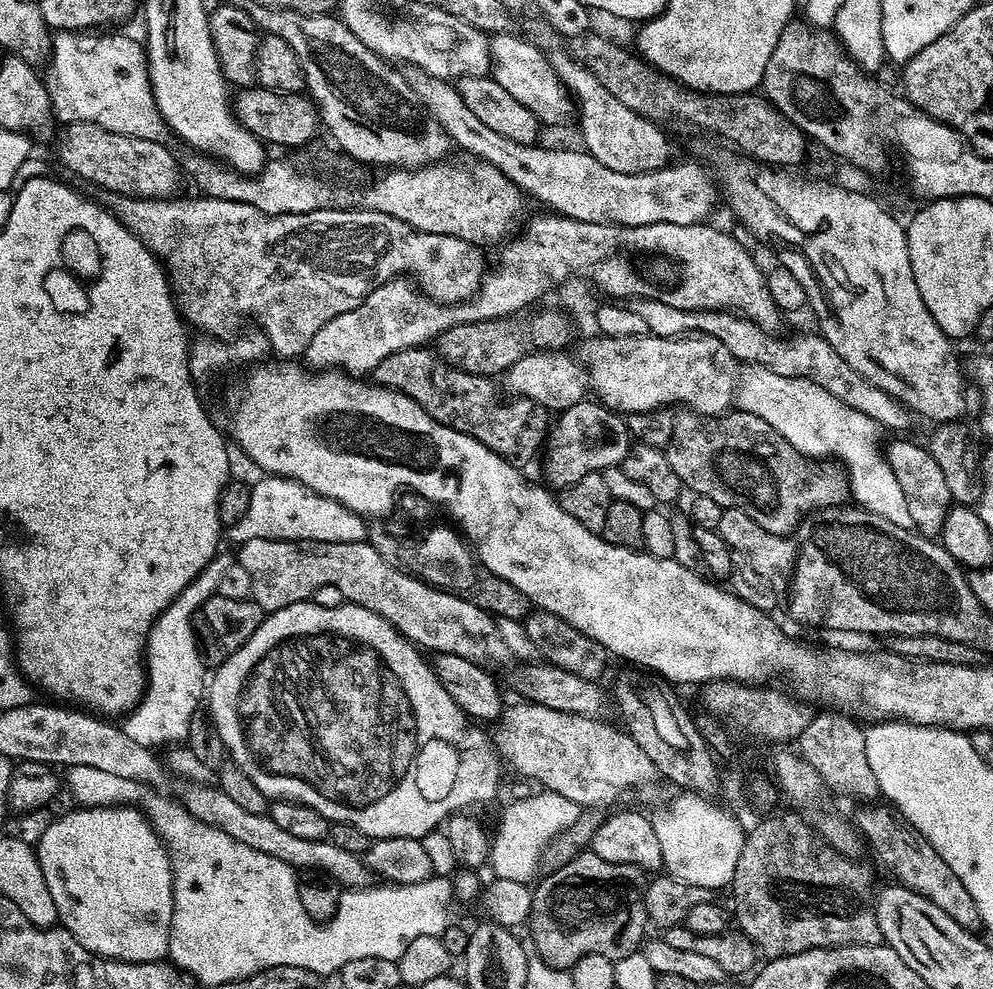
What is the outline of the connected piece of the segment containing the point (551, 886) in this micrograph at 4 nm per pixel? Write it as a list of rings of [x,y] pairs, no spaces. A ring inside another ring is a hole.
[[[584,850],[581,856],[574,857],[569,864],[562,865],[557,872],[550,873],[544,881],[542,880],[535,885],[532,893],[532,913],[526,928],[527,931],[532,931],[535,955],[552,968],[571,970],[578,962],[578,958],[586,958],[586,954],[602,954],[615,962],[641,947],[645,939],[644,928],[649,927],[644,905],[646,880],[641,869],[606,862],[590,850]]]

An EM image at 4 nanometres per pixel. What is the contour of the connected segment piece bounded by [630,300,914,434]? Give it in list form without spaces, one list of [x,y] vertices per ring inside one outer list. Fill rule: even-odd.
[[[657,300],[631,301],[632,311],[637,312],[646,322],[649,333],[653,336],[683,336],[685,334],[699,333],[701,336],[713,336],[718,338],[730,350],[730,354],[737,361],[744,364],[760,364],[763,368],[769,368],[774,374],[784,374],[786,378],[806,378],[818,386],[822,386],[838,398],[838,402],[846,402],[854,410],[866,414],[866,418],[874,418],[881,429],[888,428],[892,434],[904,434],[914,421],[913,413],[902,401],[895,400],[886,390],[874,386],[874,382],[866,382],[854,366],[849,366],[826,342],[823,336],[796,336],[793,340],[779,340],[779,335],[764,332],[752,320],[744,316],[738,316],[734,312],[691,312],[690,310],[674,310],[672,306],[666,306]]]

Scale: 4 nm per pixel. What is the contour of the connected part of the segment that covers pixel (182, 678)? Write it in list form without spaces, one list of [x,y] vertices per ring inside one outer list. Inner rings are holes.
[[[217,553],[152,625],[146,645],[145,694],[137,707],[122,720],[124,731],[136,742],[154,748],[156,744],[183,743],[187,739],[203,694],[205,697],[208,680],[194,630],[194,614],[197,615],[205,602],[217,595],[223,575],[235,562],[233,555]]]

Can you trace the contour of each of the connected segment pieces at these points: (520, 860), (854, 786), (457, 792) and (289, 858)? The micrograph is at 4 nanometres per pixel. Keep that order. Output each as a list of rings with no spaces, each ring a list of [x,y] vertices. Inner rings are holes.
[[[547,790],[537,793],[537,796],[514,801],[500,816],[500,830],[496,837],[495,834],[491,837],[487,861],[494,868],[497,880],[513,880],[523,884],[535,881],[548,843],[572,824],[574,806],[569,800]]]
[[[838,710],[817,711],[806,730],[802,730],[798,752],[810,766],[814,766],[814,770],[818,770],[818,778],[822,778],[824,785],[837,797],[853,796],[856,802],[872,802],[877,799],[880,787],[866,762],[864,731],[852,720],[855,719],[851,715]]]
[[[300,600],[296,604],[291,604],[285,608],[269,611],[264,617],[262,626],[258,626],[258,630],[254,630],[252,637],[241,648],[229,651],[225,655],[228,657],[221,662],[220,669],[216,672],[216,677],[213,675],[210,680],[210,698],[212,694],[212,712],[210,711],[210,716],[215,723],[217,733],[224,739],[229,753],[240,752],[245,748],[252,755],[252,760],[256,763],[256,773],[251,773],[250,780],[254,785],[255,791],[259,792],[261,797],[268,798],[268,796],[272,796],[271,799],[273,801],[293,800],[299,804],[305,804],[314,810],[318,810],[318,814],[322,814],[332,824],[353,824],[354,826],[358,826],[358,830],[362,830],[362,834],[366,834],[372,840],[393,840],[394,838],[414,838],[415,840],[420,840],[426,834],[437,831],[453,813],[463,813],[465,810],[468,810],[471,804],[490,803],[495,798],[496,791],[500,788],[500,764],[496,761],[496,752],[492,749],[492,744],[488,741],[487,734],[480,729],[483,727],[473,723],[470,717],[460,709],[458,702],[454,702],[454,698],[450,696],[446,690],[446,686],[437,678],[435,667],[429,661],[427,664],[424,661],[423,655],[425,656],[425,653],[417,645],[413,644],[412,641],[407,640],[390,621],[378,614],[374,614],[370,610],[366,610],[360,604],[336,602],[329,606],[328,604]],[[240,724],[244,727],[244,736],[242,733],[236,732],[239,730]]]
[[[192,784],[185,796],[182,797],[184,806],[196,820],[202,821],[214,828],[221,829],[231,837],[245,842],[246,845],[262,850],[279,861],[286,862],[297,870],[313,870],[327,873],[336,883],[346,888],[365,887],[371,879],[372,873],[365,867],[360,856],[351,854],[348,850],[341,850],[330,840],[308,840],[297,838],[294,834],[282,830],[278,822],[274,822],[267,813],[256,814],[245,805],[240,806],[239,799],[234,800],[228,793],[206,786],[207,784]],[[368,880],[368,881],[367,881]]]

